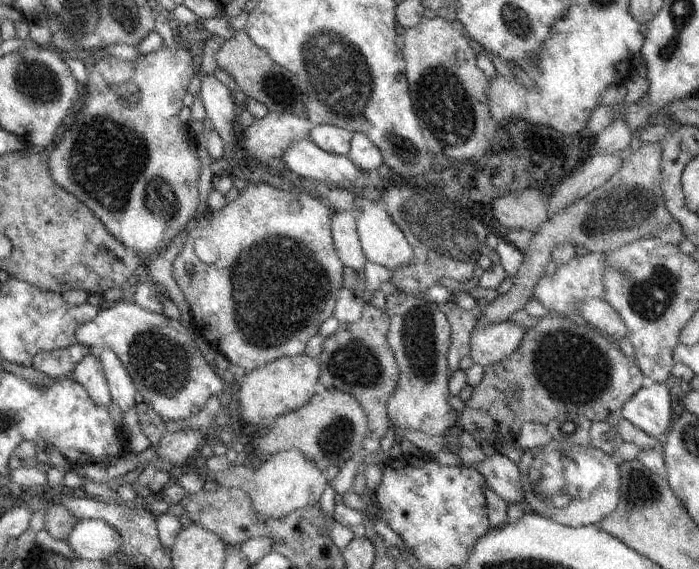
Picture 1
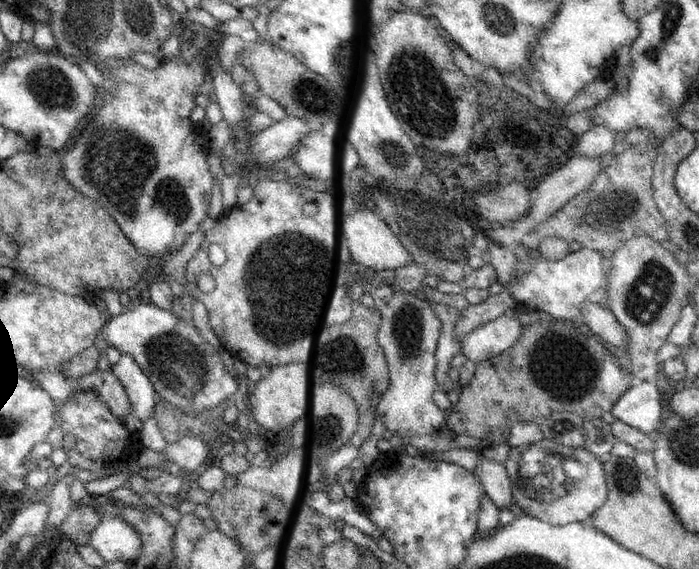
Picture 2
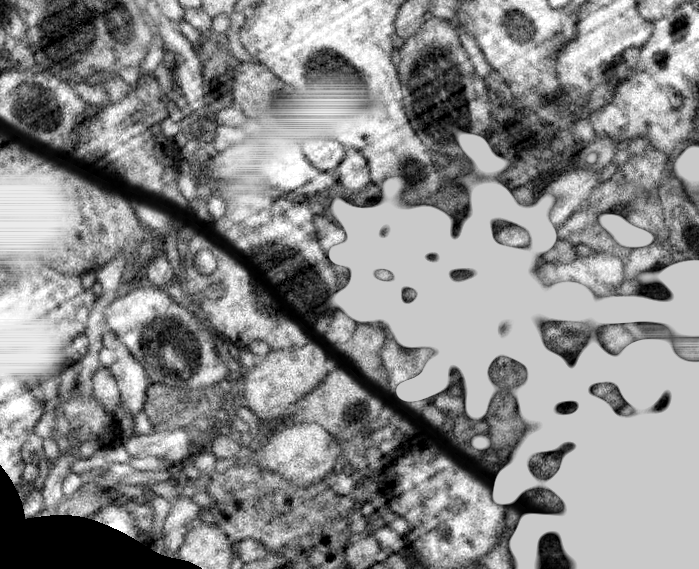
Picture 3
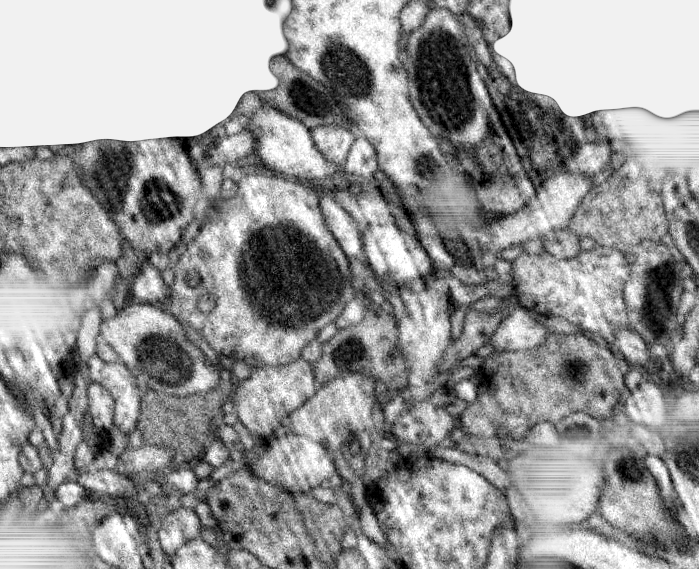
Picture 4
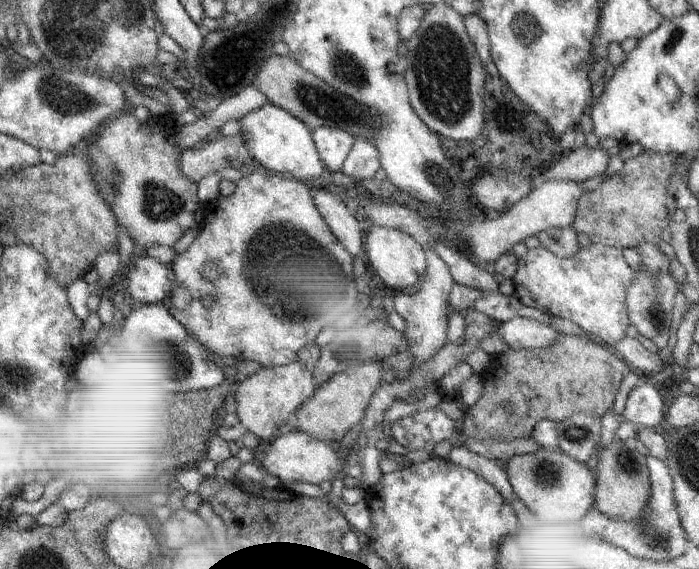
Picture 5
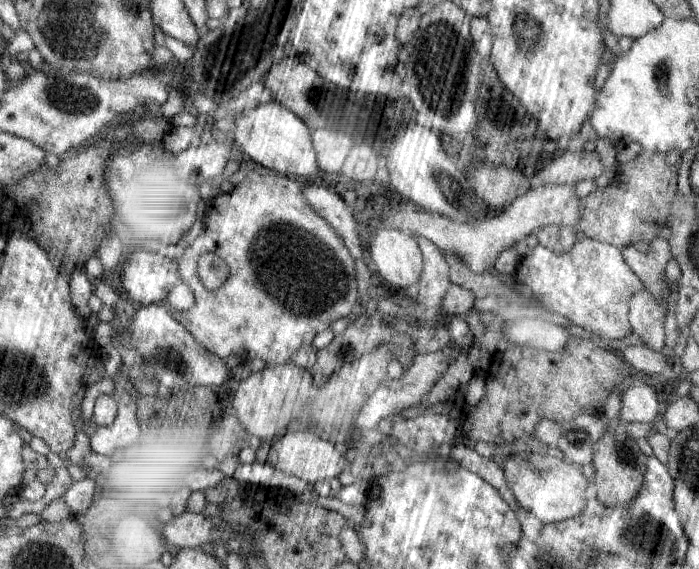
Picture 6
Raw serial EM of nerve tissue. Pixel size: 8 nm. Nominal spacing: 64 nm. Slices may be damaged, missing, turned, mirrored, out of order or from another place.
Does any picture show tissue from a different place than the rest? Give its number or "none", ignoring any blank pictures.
none

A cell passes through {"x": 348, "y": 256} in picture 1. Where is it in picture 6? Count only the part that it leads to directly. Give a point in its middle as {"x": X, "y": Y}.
{"x": 326, "y": 202}

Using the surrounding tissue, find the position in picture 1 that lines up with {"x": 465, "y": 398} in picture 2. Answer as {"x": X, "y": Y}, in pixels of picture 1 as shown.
{"x": 475, "y": 399}

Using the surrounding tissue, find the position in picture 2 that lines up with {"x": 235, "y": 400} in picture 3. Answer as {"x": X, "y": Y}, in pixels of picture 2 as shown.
{"x": 243, "y": 414}

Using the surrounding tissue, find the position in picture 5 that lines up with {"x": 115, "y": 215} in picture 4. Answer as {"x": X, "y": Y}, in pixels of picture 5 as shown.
{"x": 115, "y": 215}

